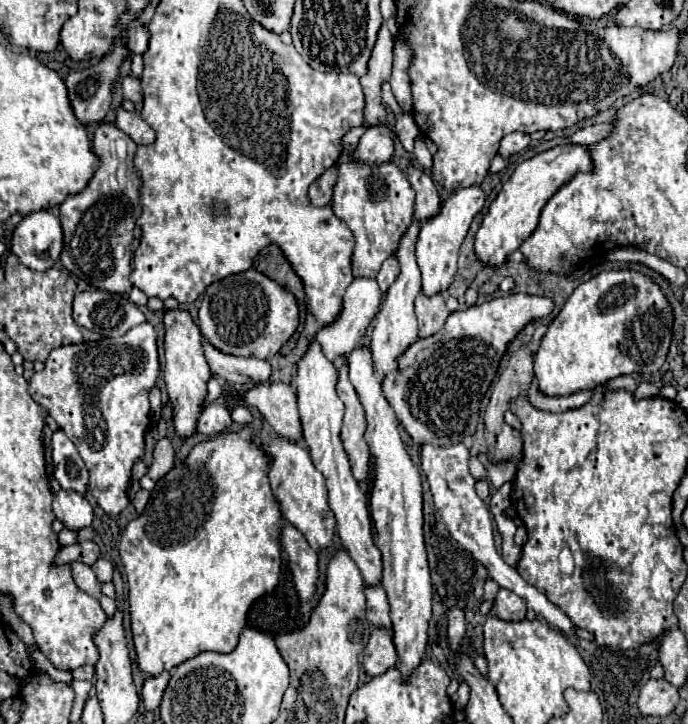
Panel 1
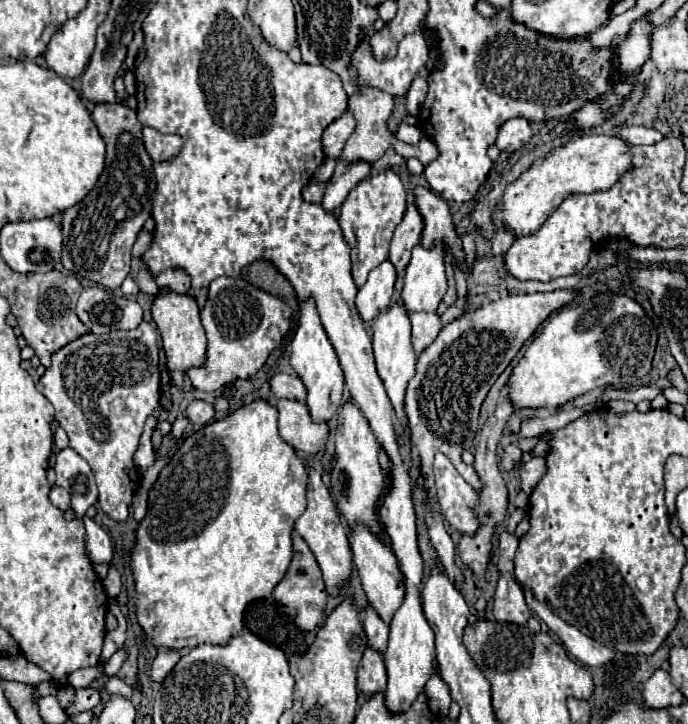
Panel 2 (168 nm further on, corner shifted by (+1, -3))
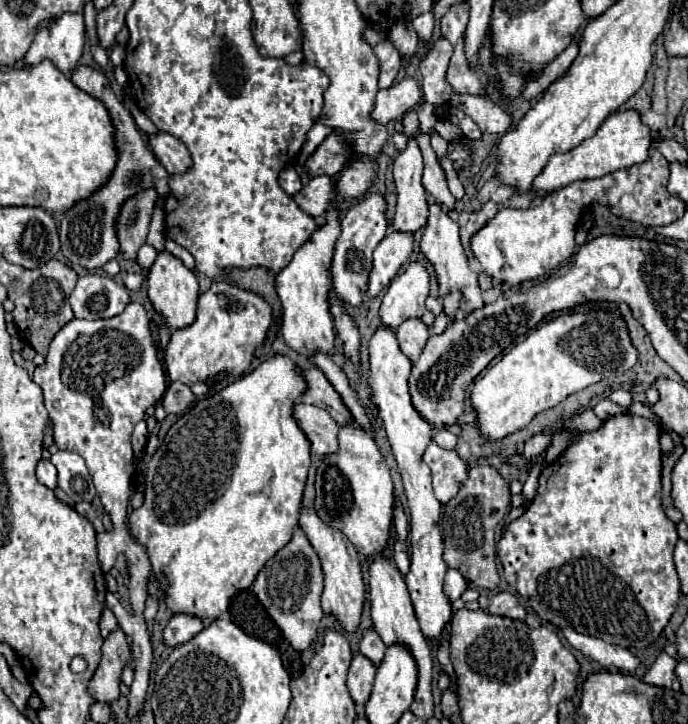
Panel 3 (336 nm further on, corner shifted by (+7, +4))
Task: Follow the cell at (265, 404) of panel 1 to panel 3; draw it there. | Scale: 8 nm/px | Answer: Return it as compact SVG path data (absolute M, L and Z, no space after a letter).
M295 404L293 416L299 428L305 432L311 442L311 452L319 456L327 456L337 450L337 422L319 406L311 404Z

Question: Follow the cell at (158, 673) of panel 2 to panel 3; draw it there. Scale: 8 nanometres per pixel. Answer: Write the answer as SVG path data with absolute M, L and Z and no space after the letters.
M177 614L169 620L169 624L163 630L163 644L167 648L175 648L179 644L189 642L201 630L203 630L203 622L199 618L189 618L189 616Z

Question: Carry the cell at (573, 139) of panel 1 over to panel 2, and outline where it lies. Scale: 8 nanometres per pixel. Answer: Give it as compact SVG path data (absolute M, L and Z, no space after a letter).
M621 127L619 137L623 137L629 145L655 145L663 139L659 131L647 127Z

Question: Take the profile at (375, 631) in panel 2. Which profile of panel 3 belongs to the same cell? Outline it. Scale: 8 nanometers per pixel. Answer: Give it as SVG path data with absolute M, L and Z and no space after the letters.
M367 628L367 630L365 630L365 634L363 634L361 642L359 642L359 650L361 650L361 654L365 654L375 666L377 666L377 662L381 662L383 652L385 652L385 644L383 644L383 640L379 638L379 634L375 632L375 628Z

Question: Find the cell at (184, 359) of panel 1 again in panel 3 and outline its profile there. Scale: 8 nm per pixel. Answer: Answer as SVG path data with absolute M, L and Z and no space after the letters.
M161 252L155 258L155 264L149 268L147 274L147 294L153 304L153 308L161 314L163 324L169 332L187 328L195 322L195 308L197 308L197 296L199 296L199 284L191 270L183 266L183 262L169 252Z

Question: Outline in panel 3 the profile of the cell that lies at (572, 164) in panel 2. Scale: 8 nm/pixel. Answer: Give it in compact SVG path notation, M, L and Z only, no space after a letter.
M635 110L615 112L605 118L605 122L599 126L599 130L591 138L583 140L579 146L575 146L573 150L569 150L565 154L553 154L549 158L547 166L543 168L543 172L533 180L531 188L535 190L535 196L545 198L547 194L551 194L559 188L569 186L571 182L593 180L593 178L601 178L605 174L621 170L621 168L631 168L631 166L647 160L651 142L653 142L653 134L647 126L641 124L641 118Z

